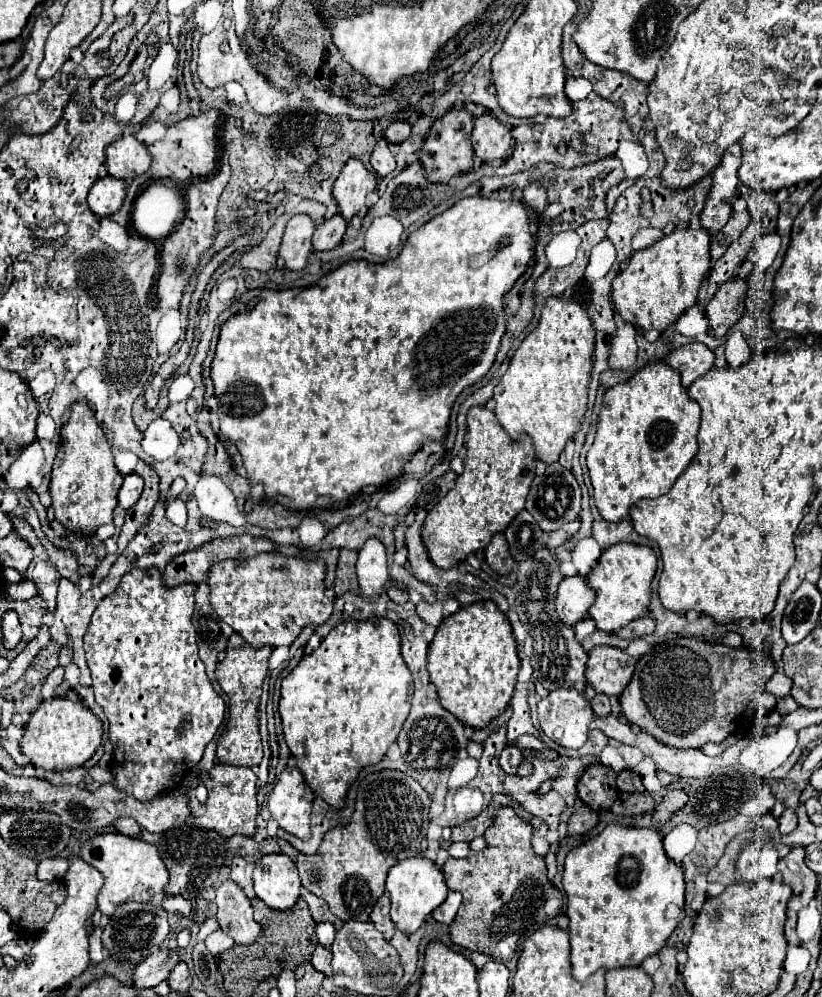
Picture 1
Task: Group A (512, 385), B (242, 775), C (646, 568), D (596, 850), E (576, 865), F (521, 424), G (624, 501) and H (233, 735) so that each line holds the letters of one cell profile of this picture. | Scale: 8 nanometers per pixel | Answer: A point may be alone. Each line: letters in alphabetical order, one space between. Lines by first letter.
A F
B
C
D E
G
H

